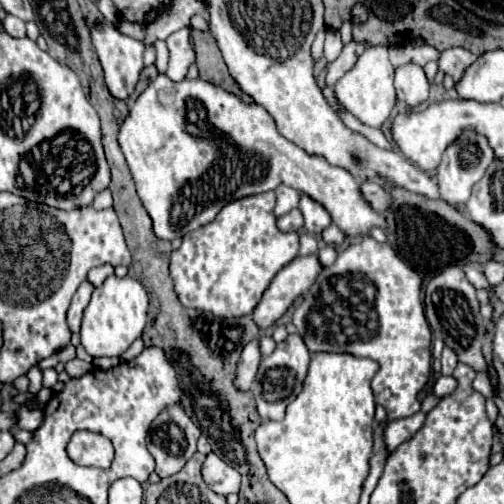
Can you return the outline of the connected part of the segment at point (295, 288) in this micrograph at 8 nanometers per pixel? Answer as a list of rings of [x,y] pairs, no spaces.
[[[306,255],[296,257],[292,263],[288,263],[284,269],[278,271],[268,291],[264,293],[262,301],[258,303],[256,311],[252,313],[260,331],[274,325],[288,311],[294,299],[312,287],[320,269],[322,263],[318,255]]]

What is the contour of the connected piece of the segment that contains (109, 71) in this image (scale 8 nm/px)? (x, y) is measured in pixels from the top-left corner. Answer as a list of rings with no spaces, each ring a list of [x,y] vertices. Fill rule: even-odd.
[[[98,23],[92,27],[92,43],[104,69],[106,85],[116,99],[126,99],[140,77],[144,67],[142,53],[144,43],[122,35],[110,23]]]

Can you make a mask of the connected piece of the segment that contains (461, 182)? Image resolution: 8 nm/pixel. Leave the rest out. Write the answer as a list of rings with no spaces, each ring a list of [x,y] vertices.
[[[464,131],[454,143],[448,145],[448,149],[442,155],[442,163],[438,167],[438,185],[440,185],[440,197],[448,201],[450,205],[462,205],[468,201],[468,195],[472,191],[472,185],[482,179],[488,165],[494,161],[494,151],[488,145],[488,139],[476,131]]]

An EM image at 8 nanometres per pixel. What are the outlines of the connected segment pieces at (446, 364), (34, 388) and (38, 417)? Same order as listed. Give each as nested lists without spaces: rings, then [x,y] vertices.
[[[444,347],[444,353],[442,353],[442,375],[452,375],[456,365],[458,365],[456,353],[450,347]]]
[[[34,365],[28,373],[26,373],[26,377],[30,379],[30,393],[38,393],[40,391],[40,387],[42,387],[42,371],[40,371],[40,367],[38,365]]]
[[[20,407],[20,409],[16,411],[16,427],[18,427],[18,429],[34,431],[36,427],[40,427],[40,423],[42,423],[42,411],[40,411],[40,409]]]

